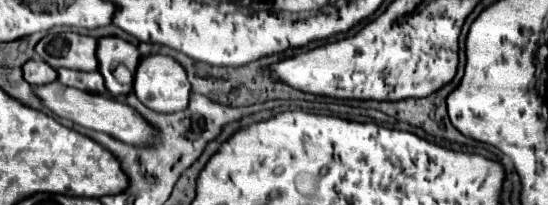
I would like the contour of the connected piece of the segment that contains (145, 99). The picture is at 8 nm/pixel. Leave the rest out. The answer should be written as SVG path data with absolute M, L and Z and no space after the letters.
M150 54L140 60L140 66L134 76L134 94L140 98L140 102L146 108L150 108L154 112L162 112L162 114L172 114L172 112L186 110L192 90L190 90L188 78L186 78L186 70L174 58Z

